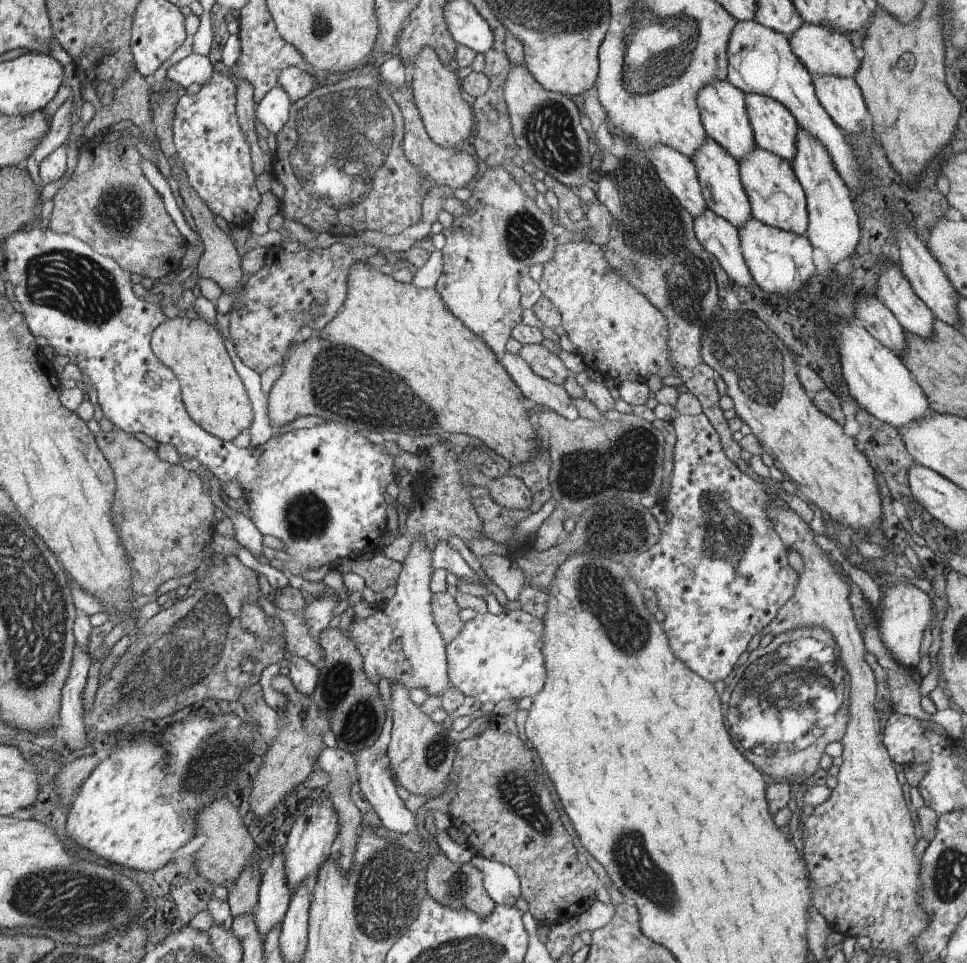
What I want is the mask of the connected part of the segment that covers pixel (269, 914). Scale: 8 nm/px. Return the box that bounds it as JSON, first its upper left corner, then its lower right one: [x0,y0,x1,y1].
[256,855,289,937]

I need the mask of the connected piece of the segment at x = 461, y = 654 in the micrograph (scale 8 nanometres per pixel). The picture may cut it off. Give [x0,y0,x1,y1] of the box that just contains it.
[447,609,547,705]

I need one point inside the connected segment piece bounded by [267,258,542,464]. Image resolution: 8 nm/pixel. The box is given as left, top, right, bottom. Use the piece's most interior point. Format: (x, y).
(395, 358)

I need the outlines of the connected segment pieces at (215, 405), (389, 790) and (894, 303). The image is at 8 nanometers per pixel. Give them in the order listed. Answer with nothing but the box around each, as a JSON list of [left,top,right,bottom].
[[154,314,252,441],[355,680,417,836],[876,257,936,339]]

